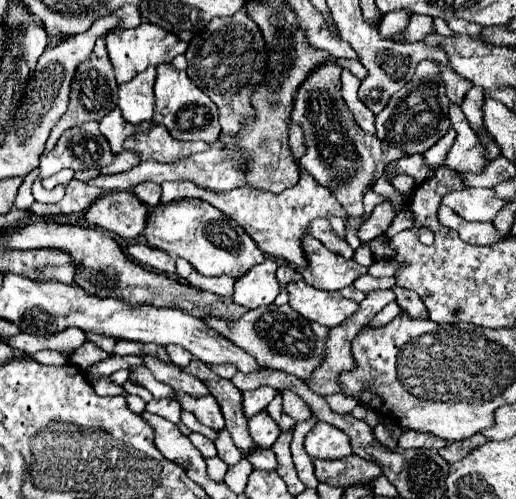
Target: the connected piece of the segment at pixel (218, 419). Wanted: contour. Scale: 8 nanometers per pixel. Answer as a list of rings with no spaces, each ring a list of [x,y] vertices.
[[[174,390],[176,400],[180,402],[180,406],[188,412],[192,412],[204,426],[210,426],[214,430],[222,430],[224,428],[224,416],[222,410],[216,402],[216,398],[212,398],[210,394],[204,398],[192,398],[180,390]]]

